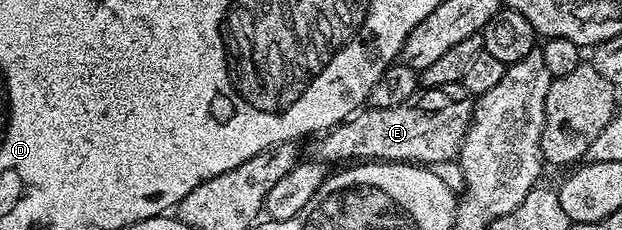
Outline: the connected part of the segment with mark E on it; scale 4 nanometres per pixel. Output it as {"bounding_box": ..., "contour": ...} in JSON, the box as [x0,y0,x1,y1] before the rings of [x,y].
{"bounding_box":[307,101,473,167],"contour":[[[452,101],[441,109],[431,113],[428,109],[419,109],[416,103],[399,105],[398,107],[382,107],[373,109],[364,107],[346,121],[334,125],[315,139],[309,140],[307,156],[314,161],[333,163],[332,161],[344,161],[340,163],[352,163],[359,159],[364,163],[415,163],[421,167],[440,167],[443,161],[448,161],[459,154],[464,136],[468,130],[468,124],[472,121],[473,102]]]}

